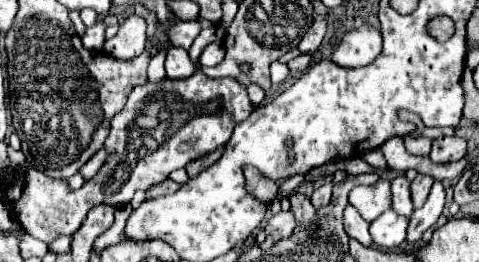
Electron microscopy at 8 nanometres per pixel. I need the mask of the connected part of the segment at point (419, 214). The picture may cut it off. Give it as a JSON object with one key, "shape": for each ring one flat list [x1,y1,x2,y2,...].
{"shape":[[434,181,426,205,416,209,410,217,410,227,408,227,408,237,406,237,408,243,416,243,422,237,422,233,438,221,444,209,444,203,446,203,446,191,442,187,442,181]]}

